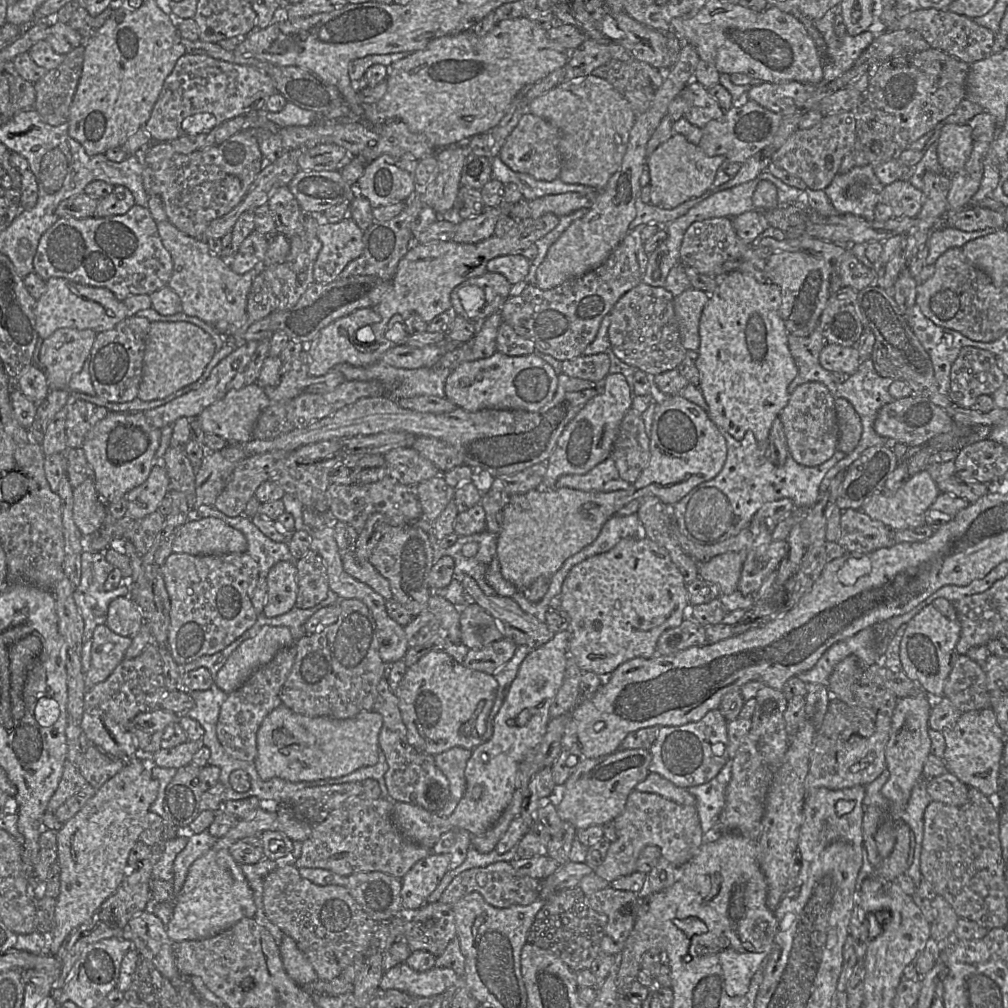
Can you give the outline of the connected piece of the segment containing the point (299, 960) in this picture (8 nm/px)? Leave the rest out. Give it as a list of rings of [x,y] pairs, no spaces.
[[[284,935],[279,947],[282,963],[287,975],[300,987],[309,987],[318,979],[318,976],[299,950],[296,942],[288,935]]]

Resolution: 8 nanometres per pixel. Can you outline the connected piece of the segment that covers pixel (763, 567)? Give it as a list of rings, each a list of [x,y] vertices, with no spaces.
[[[674,520],[674,534],[681,544],[682,549],[692,557],[696,562],[707,562],[711,558],[724,554],[726,552],[738,552],[740,550],[747,551],[747,557],[743,563],[741,576],[738,582],[737,591],[743,595],[755,594],[763,584],[766,577],[776,570],[787,553],[788,544],[786,540],[776,541],[771,537],[771,532],[760,525],[760,533],[758,537],[754,537],[749,525],[743,528],[737,535],[731,536],[724,541],[715,544],[698,544],[683,535],[677,527]]]

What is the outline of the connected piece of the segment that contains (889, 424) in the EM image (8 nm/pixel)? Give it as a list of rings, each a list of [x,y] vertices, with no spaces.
[[[911,395],[894,399],[882,406],[874,422],[874,430],[891,443],[903,443],[913,447],[926,444],[933,437],[952,430],[955,425],[953,419],[942,408],[924,397]]]

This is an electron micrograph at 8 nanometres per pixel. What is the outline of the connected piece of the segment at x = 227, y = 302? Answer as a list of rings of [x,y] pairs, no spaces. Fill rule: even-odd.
[[[168,220],[157,222],[156,225],[162,244],[173,261],[167,286],[179,296],[182,312],[203,320],[225,337],[228,326],[244,319],[247,296],[259,269],[237,274],[226,260],[211,252],[206,241],[186,235]]]

